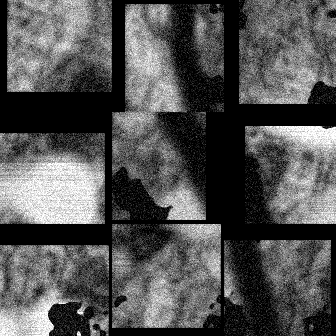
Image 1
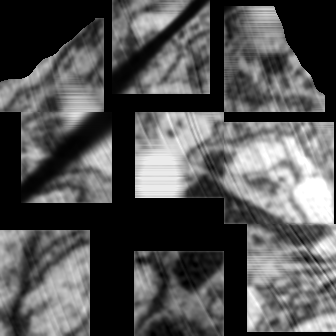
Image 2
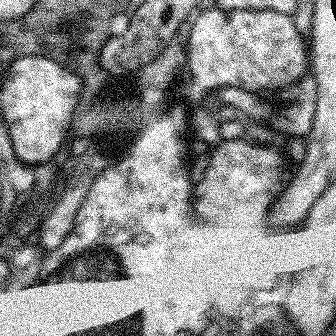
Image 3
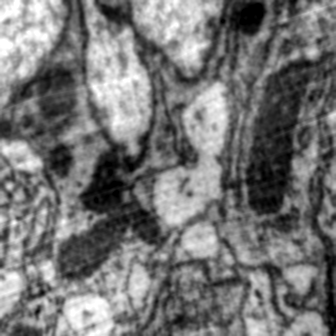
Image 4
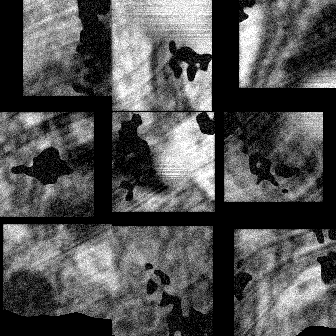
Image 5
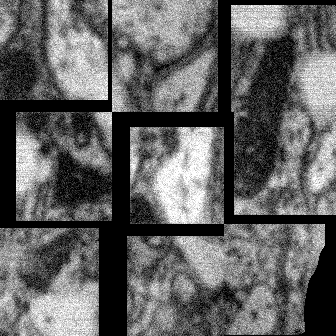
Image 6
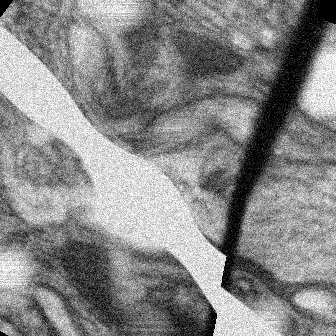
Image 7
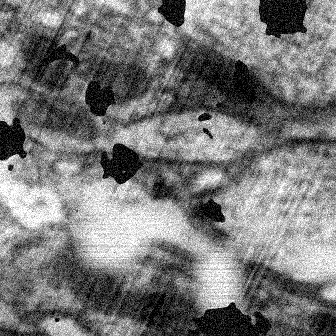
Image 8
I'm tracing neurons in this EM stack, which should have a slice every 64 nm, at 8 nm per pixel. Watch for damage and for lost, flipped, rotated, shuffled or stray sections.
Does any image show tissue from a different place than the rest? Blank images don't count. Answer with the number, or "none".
3

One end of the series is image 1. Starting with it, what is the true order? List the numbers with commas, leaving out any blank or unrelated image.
1, 2, 4, 5, 6, 7, 8

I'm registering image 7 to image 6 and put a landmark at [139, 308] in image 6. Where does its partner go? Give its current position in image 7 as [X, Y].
[71, 73]

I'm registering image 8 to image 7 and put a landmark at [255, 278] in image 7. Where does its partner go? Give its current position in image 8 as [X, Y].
[270, 283]

